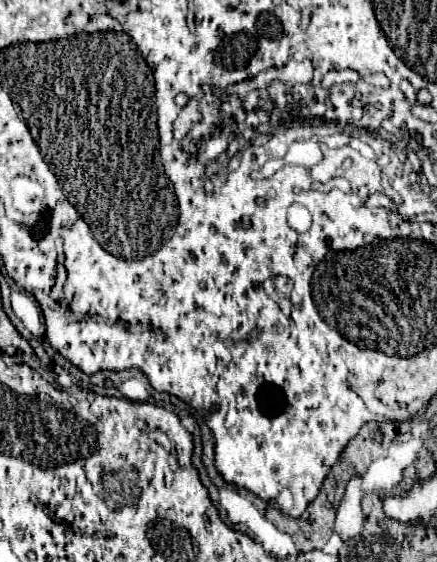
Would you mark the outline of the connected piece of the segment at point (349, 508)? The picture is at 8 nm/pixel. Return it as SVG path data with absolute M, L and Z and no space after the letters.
M360 477L350 479L340 509L336 513L334 529L342 537L342 541L359 536L364 529L364 515L360 509L360 501L362 501L360 481L362 481Z

